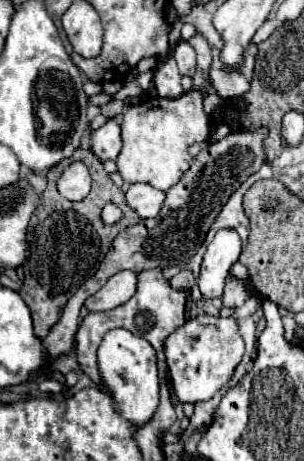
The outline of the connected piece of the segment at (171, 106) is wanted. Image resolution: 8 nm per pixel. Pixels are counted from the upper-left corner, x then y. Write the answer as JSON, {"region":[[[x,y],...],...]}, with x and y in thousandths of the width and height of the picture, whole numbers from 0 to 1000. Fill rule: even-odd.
{"region":[[[632,193],[579,215],[500,210],[408,245],[401,262],[401,328],[382,345],[388,375],[421,397],[487,397],[526,414],[553,414],[592,393],[632,354],[618,315],[678,306],[684,254],[664,236],[664,202]]]}

